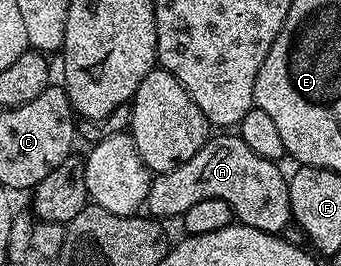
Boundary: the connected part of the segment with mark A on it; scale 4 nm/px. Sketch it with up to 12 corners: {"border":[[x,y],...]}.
{"border":[[211,136],[151,180],[145,212],[181,218],[224,199],[241,224],[292,221],[287,174],[244,143]]}

